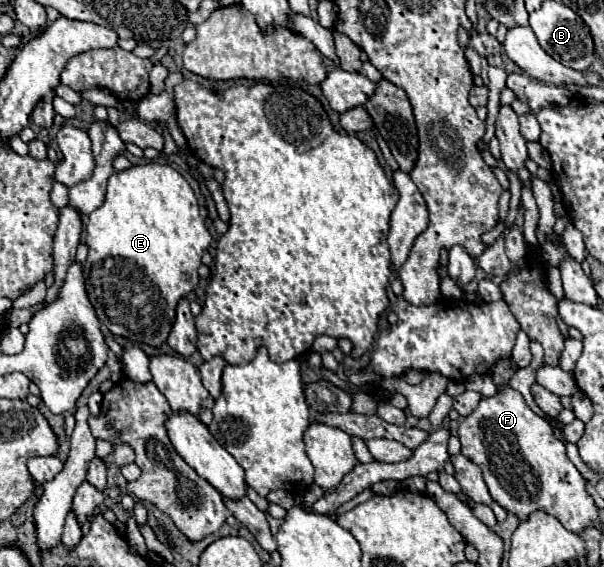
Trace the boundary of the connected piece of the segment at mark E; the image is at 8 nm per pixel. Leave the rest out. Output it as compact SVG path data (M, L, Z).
M145 162L115 172L109 178L103 206L87 218L85 244L89 256L83 276L97 318L111 334L125 336L139 344L161 346L171 332L177 302L199 284L197 268L201 266L201 254L211 244L211 234L199 214L199 204L189 182L175 168L159 162Z

